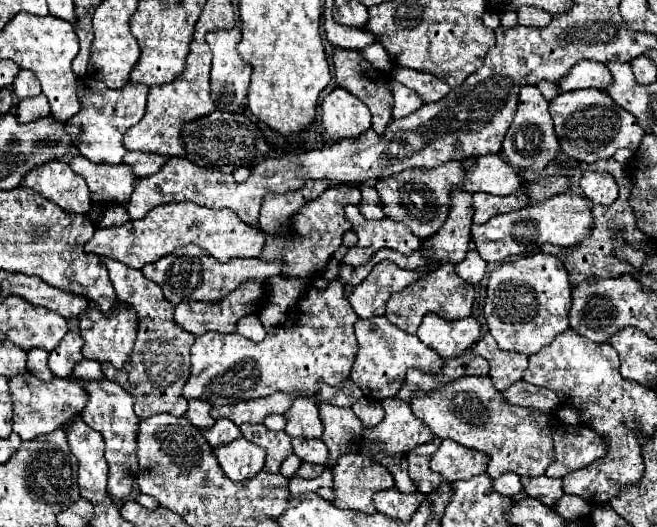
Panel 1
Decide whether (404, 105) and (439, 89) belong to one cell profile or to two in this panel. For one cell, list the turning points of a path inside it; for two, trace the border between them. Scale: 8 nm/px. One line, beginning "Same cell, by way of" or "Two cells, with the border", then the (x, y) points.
Two cells, with the border (391, 78), (415, 90), (424, 103)

